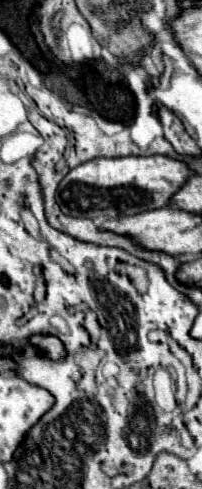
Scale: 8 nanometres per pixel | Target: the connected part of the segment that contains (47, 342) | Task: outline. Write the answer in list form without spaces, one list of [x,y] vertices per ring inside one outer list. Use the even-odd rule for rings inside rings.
[[[33,336],[31,342],[39,348],[43,348],[45,354],[49,354],[51,358],[63,358],[65,356],[65,350],[63,350],[63,344],[55,338],[55,336]]]

